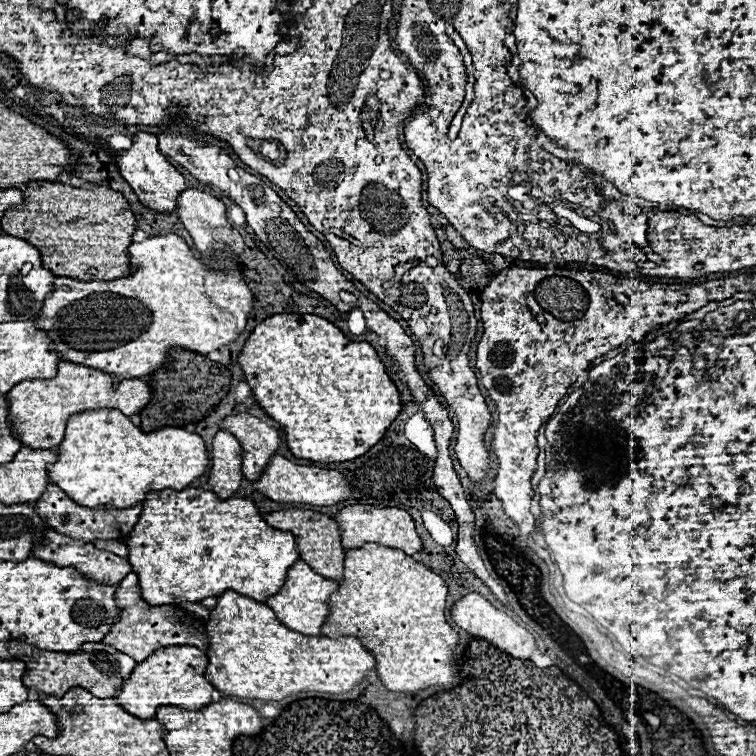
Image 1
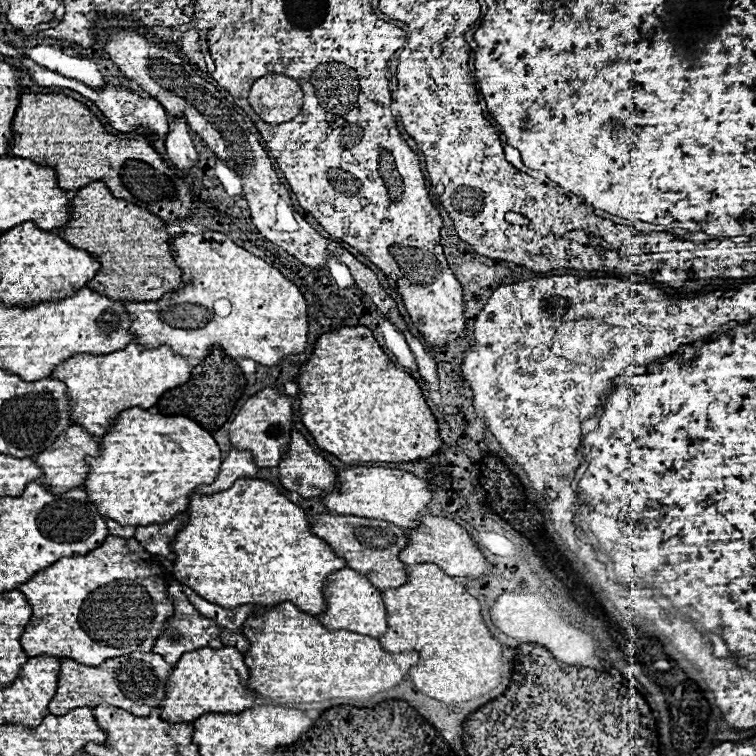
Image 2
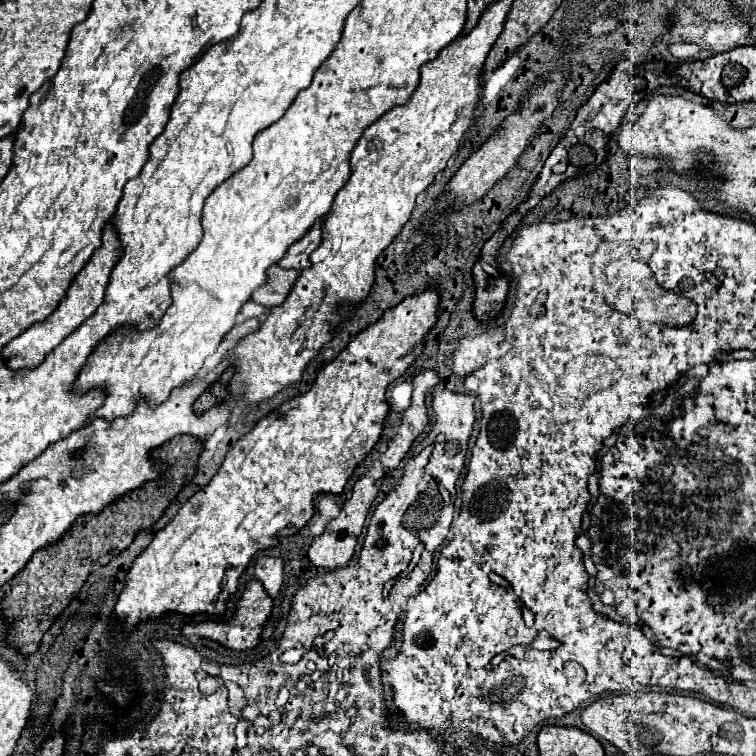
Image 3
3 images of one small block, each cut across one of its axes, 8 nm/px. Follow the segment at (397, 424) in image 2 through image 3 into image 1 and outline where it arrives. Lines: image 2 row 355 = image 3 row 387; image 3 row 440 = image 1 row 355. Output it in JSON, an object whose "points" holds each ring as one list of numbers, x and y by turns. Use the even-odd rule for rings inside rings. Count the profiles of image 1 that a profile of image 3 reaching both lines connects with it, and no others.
{"points":[[276,314,276,316,270,316,266,320,262,320,252,330,252,334,248,336,244,348,240,350,238,364,240,364,242,372,244,372,244,378,246,378,248,386,252,388,254,400,262,406,262,410,270,418,274,418,282,426,284,436,286,436,286,444,288,444,290,452,296,458,302,458,302,460,314,460,314,462,346,462,346,460,358,458,358,456,362,456,362,452,366,452,366,448,372,448,372,444,376,444,384,436,386,428,392,424,392,420,400,412,400,394,398,394,396,386,390,382,390,378,388,378,386,370,384,370,384,364,380,362,376,350,368,342,350,342,332,322,328,322,328,320,320,318,320,316,314,316,314,314]]}

